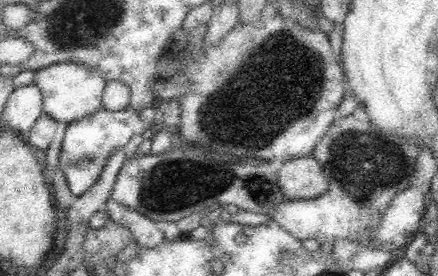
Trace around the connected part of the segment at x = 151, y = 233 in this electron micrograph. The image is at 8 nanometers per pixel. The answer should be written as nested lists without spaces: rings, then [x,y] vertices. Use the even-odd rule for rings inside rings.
[[[113,199],[106,203],[105,210],[113,223],[122,225],[131,233],[133,241],[138,243],[139,248],[153,248],[163,242],[162,224],[140,214],[139,211],[128,208],[127,205],[115,202]]]

